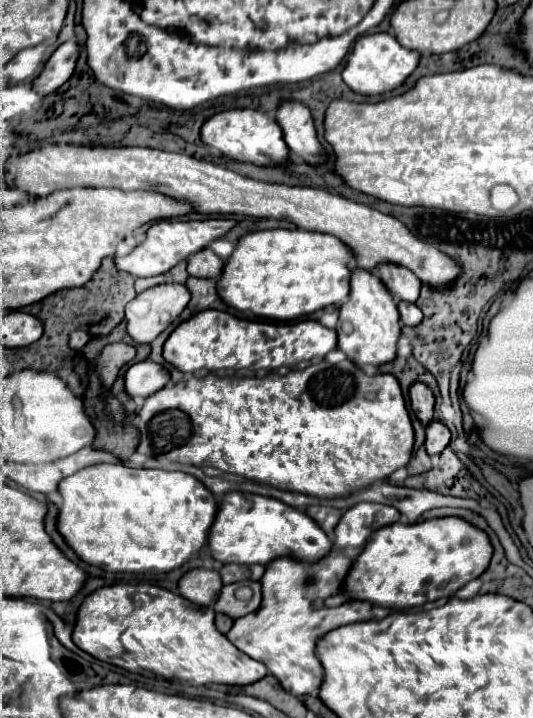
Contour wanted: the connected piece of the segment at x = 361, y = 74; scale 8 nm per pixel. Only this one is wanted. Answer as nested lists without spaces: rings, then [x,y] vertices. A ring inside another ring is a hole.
[[[390,33],[362,35],[354,43],[352,55],[348,57],[348,63],[342,71],[342,79],[352,91],[360,95],[382,95],[398,89],[408,79],[408,75],[418,67],[418,63],[420,53],[402,47],[394,35]]]

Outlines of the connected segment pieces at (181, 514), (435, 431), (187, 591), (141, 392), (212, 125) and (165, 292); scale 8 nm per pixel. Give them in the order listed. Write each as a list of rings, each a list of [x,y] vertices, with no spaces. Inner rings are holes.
[[[122,463],[86,467],[74,473],[74,477],[66,477],[58,491],[64,501],[58,515],[60,533],[80,559],[106,571],[168,573],[182,567],[208,541],[208,529],[218,511],[214,495],[192,475],[160,469],[130,469]]]
[[[432,421],[428,427],[426,427],[426,451],[428,455],[440,455],[442,449],[448,445],[450,441],[450,429],[440,423],[440,421]]]
[[[192,569],[178,581],[178,589],[180,589],[182,597],[186,597],[188,601],[192,601],[196,605],[212,607],[220,595],[222,579],[220,579],[218,571]]]
[[[146,359],[146,361],[130,365],[124,379],[126,379],[126,393],[130,397],[146,399],[152,393],[160,391],[170,381],[170,373],[162,365]]]
[[[232,109],[210,117],[202,125],[202,141],[240,163],[252,163],[256,167],[284,167],[288,163],[288,145],[282,129],[266,113],[256,109]]]
[[[158,285],[126,305],[126,333],[134,343],[152,343],[186,307],[190,293],[184,285]]]

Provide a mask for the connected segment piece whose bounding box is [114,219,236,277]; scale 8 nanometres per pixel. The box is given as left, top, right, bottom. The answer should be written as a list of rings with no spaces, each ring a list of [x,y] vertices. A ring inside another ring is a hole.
[[[206,219],[206,221],[156,221],[148,231],[144,243],[140,243],[132,253],[124,257],[114,257],[114,265],[118,271],[130,273],[134,277],[150,277],[162,275],[172,269],[176,263],[184,261],[188,255],[204,249],[210,241],[220,239],[226,231],[230,231],[236,221],[230,219]]]

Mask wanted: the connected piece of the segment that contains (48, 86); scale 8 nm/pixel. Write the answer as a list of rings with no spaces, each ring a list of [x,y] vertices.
[[[74,41],[62,43],[46,61],[42,73],[32,81],[32,89],[46,97],[50,93],[54,93],[60,85],[64,85],[70,75],[74,73],[74,65],[78,59],[78,45]]]

